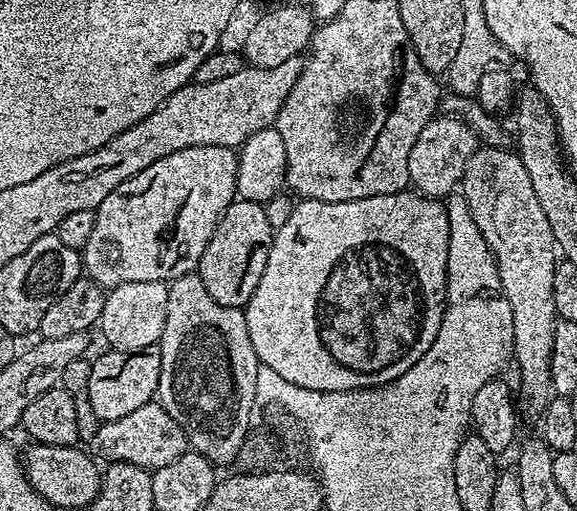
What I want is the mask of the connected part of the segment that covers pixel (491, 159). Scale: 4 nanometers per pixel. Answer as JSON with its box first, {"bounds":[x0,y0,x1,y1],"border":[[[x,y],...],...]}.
{"bounds":[462,147,558,410],"border":[[[477,147],[466,166],[462,195],[498,266],[502,294],[510,302],[510,356],[513,361],[516,359],[516,372],[520,375],[519,399],[521,396],[533,410],[539,409],[550,396],[550,354],[558,319],[554,306],[554,270],[558,263],[554,230],[550,230],[550,221],[534,195],[522,158],[508,148]]]}

